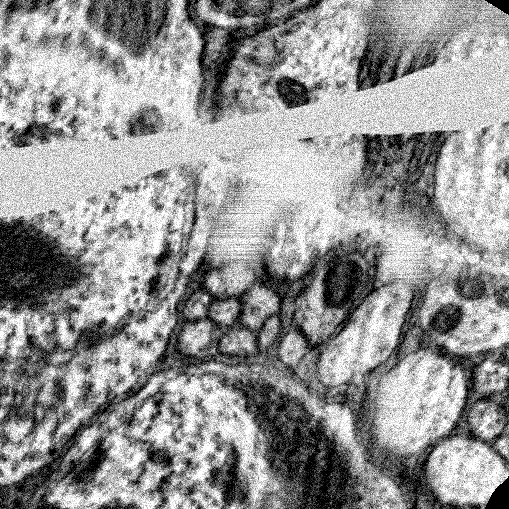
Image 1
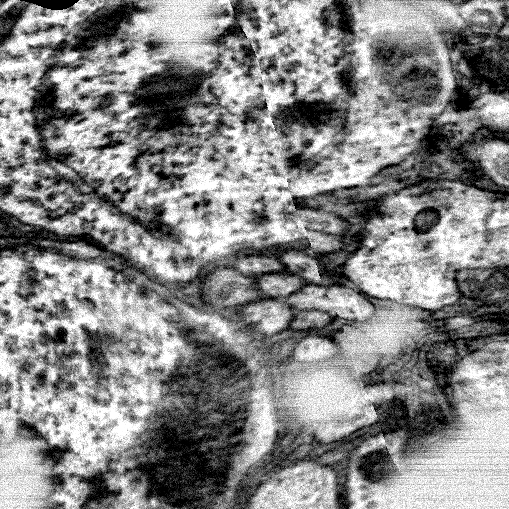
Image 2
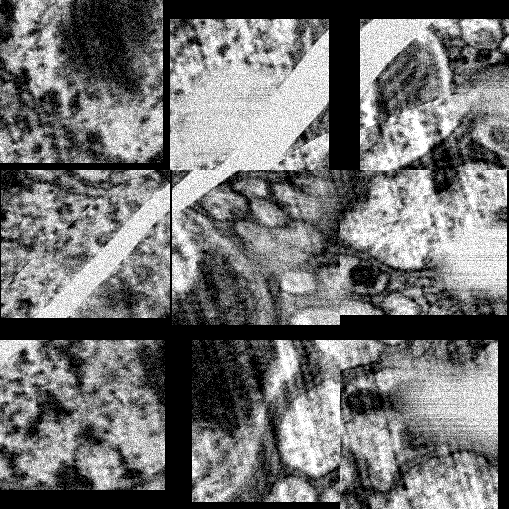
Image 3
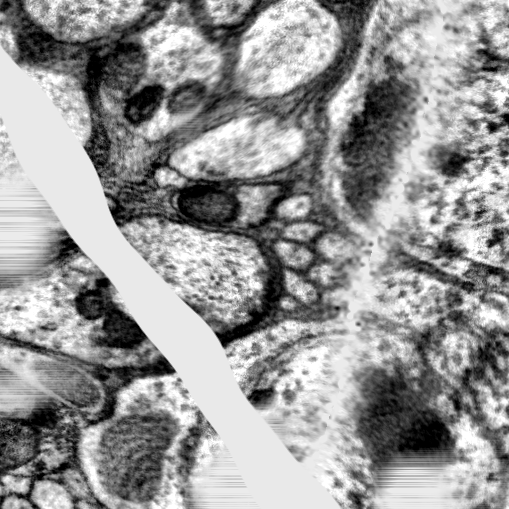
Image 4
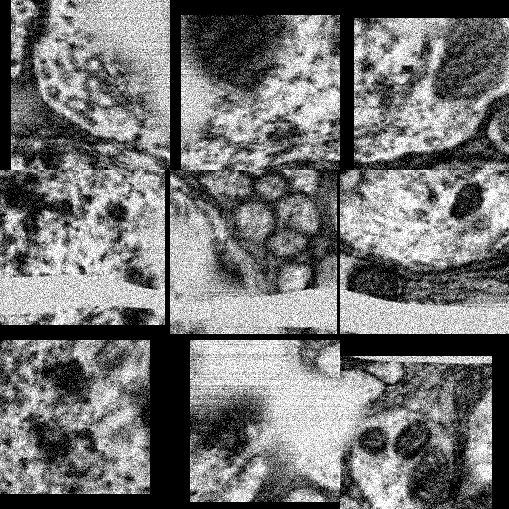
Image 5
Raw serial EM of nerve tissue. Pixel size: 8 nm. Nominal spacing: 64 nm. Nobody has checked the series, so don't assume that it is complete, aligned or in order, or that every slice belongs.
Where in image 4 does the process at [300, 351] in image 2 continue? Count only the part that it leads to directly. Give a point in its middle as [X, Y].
[297, 207]

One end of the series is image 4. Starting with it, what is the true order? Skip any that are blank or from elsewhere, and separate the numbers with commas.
4, 5, 1, 3, 2

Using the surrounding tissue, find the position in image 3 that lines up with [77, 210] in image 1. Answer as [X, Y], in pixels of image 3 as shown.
[184, 58]

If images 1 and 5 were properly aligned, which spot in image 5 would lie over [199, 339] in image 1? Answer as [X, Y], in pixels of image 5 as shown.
[236, 187]

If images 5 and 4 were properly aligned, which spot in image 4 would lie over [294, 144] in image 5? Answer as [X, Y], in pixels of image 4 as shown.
[319, 333]

